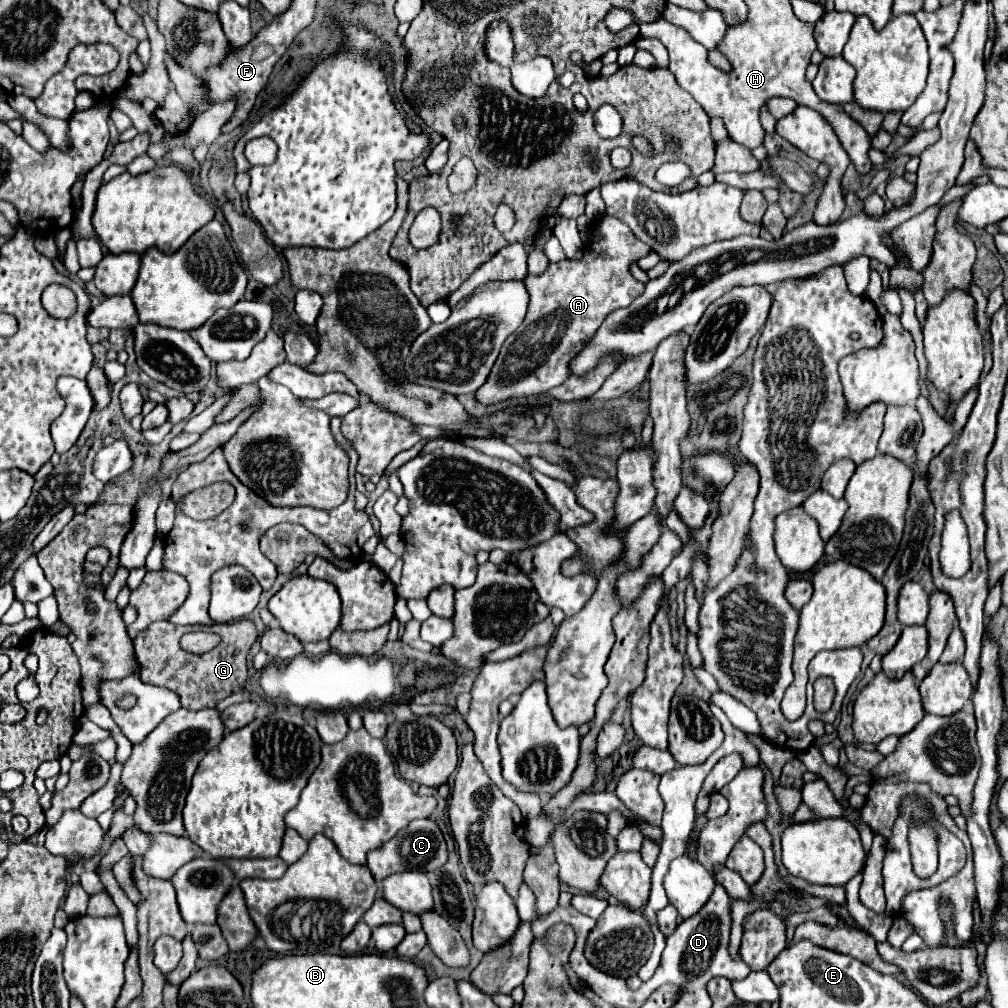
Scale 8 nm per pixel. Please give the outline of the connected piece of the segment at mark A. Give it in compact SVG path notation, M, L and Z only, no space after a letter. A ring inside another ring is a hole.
M603 216L593 232L601 238L593 238L587 244L585 260L559 260L549 264L543 274L527 274L527 316L503 342L489 378L475 392L475 400L483 406L495 406L509 398L527 398L563 384L569 378L569 360L597 332L601 320L641 296L645 284L631 276L629 264L649 254L651 248L637 240L629 226L613 216Z

